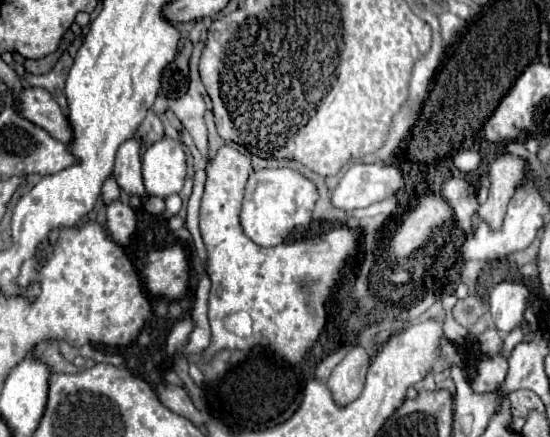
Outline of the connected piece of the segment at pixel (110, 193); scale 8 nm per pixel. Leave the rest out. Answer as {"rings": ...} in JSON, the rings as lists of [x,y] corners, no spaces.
{"rings":[[[110,176],[106,182],[104,182],[104,186],[102,186],[102,198],[104,198],[104,202],[112,202],[112,200],[116,200],[118,196],[120,196],[120,186],[118,186],[118,182],[114,182],[114,176]]]}

